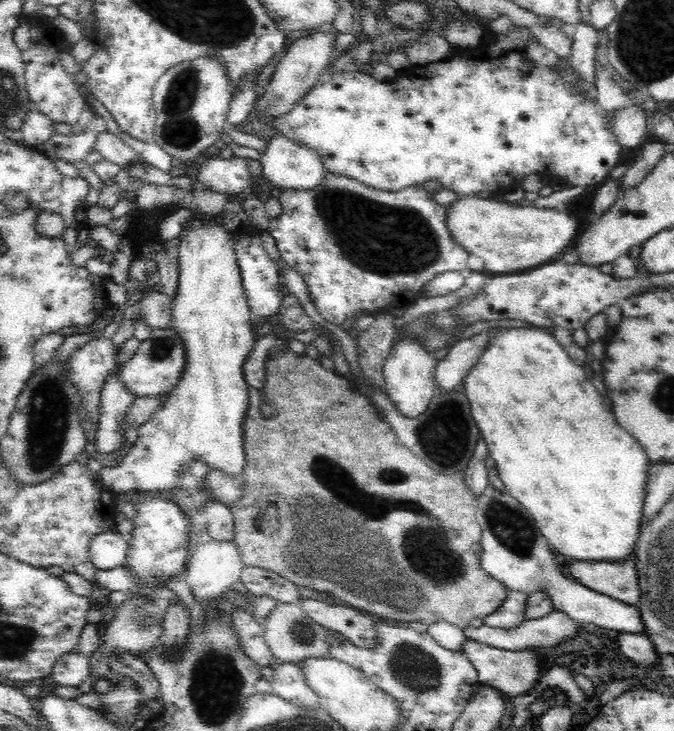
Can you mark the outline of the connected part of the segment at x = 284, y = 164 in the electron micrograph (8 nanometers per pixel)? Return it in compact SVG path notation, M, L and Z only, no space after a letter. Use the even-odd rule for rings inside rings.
M278 134L269 140L268 147L260 158L260 163L261 175L266 183L282 190L315 188L327 174L324 163L322 163L322 157L312 148L309 148L306 144L297 144L294 140L289 140L286 136Z

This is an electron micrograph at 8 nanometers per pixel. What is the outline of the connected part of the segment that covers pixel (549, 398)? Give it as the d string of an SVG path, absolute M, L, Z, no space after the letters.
M533 325L532 328L492 328L496 331L494 338L490 340L488 348L480 356L480 361L466 374L460 390L466 388L466 396L472 404L472 416L478 422L478 428L482 432L482 438L488 442L489 455L495 460L499 477L504 483L504 492L511 494L536 521L540 532L549 542L549 546L556 552L570 556L576 560L605 560L606 562L624 562L632 558L635 552L637 539L641 533L642 508L646 500L646 478L651 466L649 456L640 448L640 444L624 432L615 419L610 407L606 408L602 402L602 395L594 388L591 379L586 378L587 366L580 368L565 351L565 348L554 339L554 335L543 327Z

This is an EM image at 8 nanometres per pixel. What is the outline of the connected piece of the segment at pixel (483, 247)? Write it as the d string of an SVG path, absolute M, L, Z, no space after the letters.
M469 195L446 206L446 223L453 240L469 255L480 257L490 272L516 272L552 261L577 241L578 220L568 212L534 206L511 205L487 195Z

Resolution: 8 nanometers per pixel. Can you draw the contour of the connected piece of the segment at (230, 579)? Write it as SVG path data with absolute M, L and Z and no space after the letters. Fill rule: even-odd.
M211 540L206 544L198 545L192 550L190 561L187 563L187 570L184 578L192 591L192 595L199 600L208 602L212 599L222 597L230 587L239 581L240 573L244 568L242 557L236 543L232 541Z

